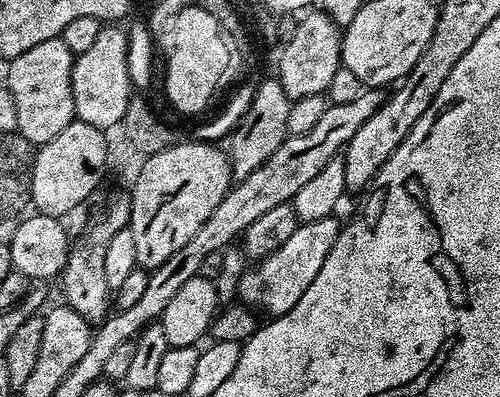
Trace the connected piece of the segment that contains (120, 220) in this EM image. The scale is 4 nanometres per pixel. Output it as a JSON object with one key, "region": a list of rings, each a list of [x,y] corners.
{"region":[[[111,201],[107,206],[103,209],[103,214],[100,215],[99,218],[96,219],[95,222],[92,223],[91,226],[88,227],[87,230],[84,231],[83,234],[80,235],[79,238],[74,238],[71,241],[71,250],[67,253],[67,265],[64,267],[63,272],[61,274],[61,282],[63,281],[63,297],[62,300],[65,302],[67,306],[69,306],[73,311],[77,311],[77,315],[81,315],[84,317],[89,323],[98,323],[103,320],[104,317],[108,316],[109,308],[107,309],[107,301],[109,305],[109,298],[112,296],[113,290],[109,287],[109,283],[105,283],[105,251],[109,247],[109,242],[112,241],[113,235],[117,235],[117,231],[121,231],[122,229],[128,228],[129,222],[131,219],[131,207],[130,204],[124,203],[123,205],[119,201]]]}

